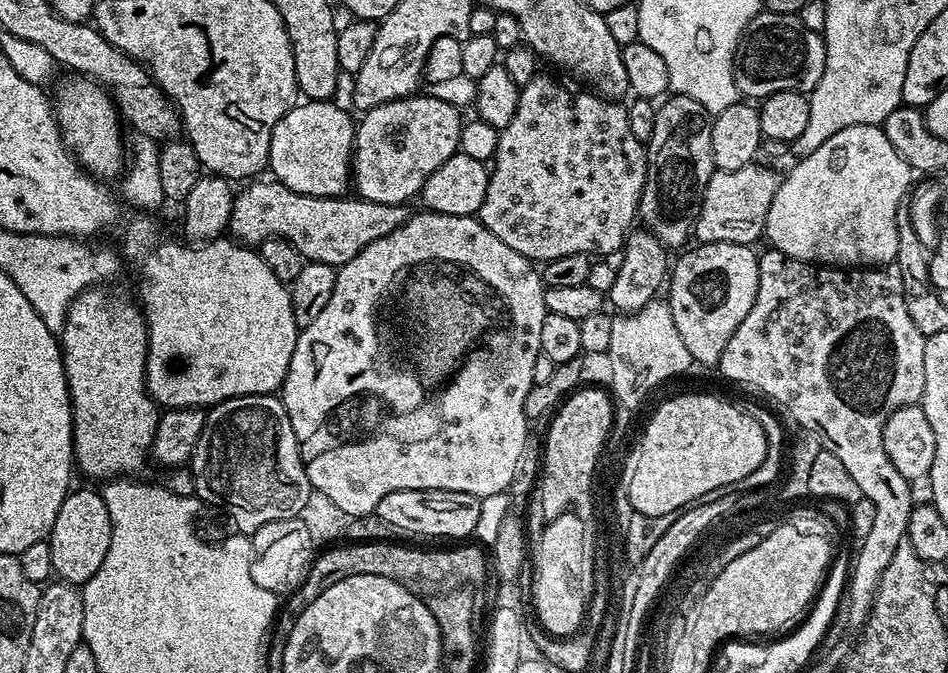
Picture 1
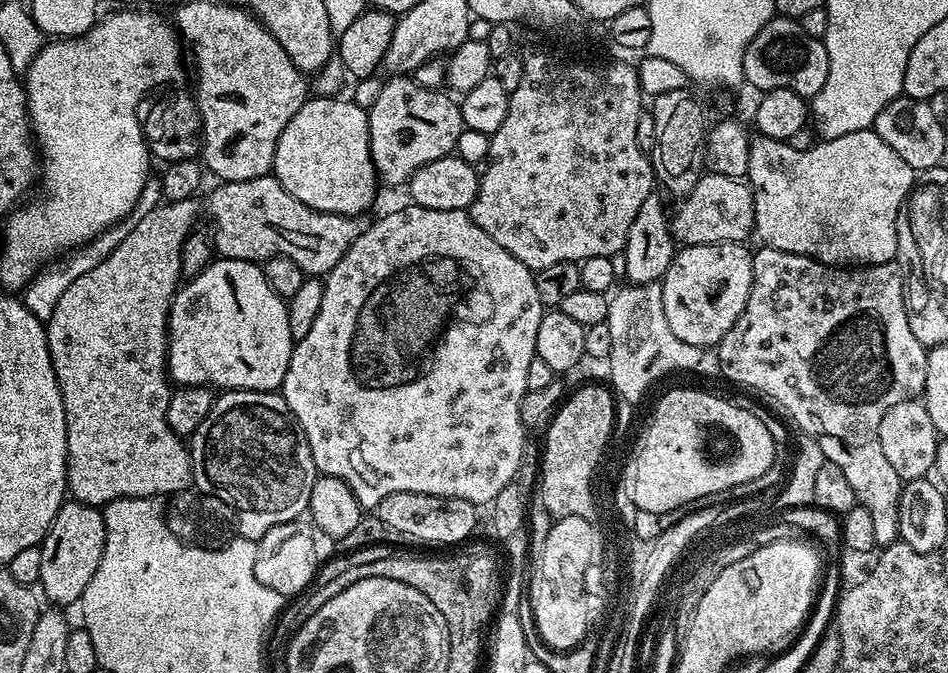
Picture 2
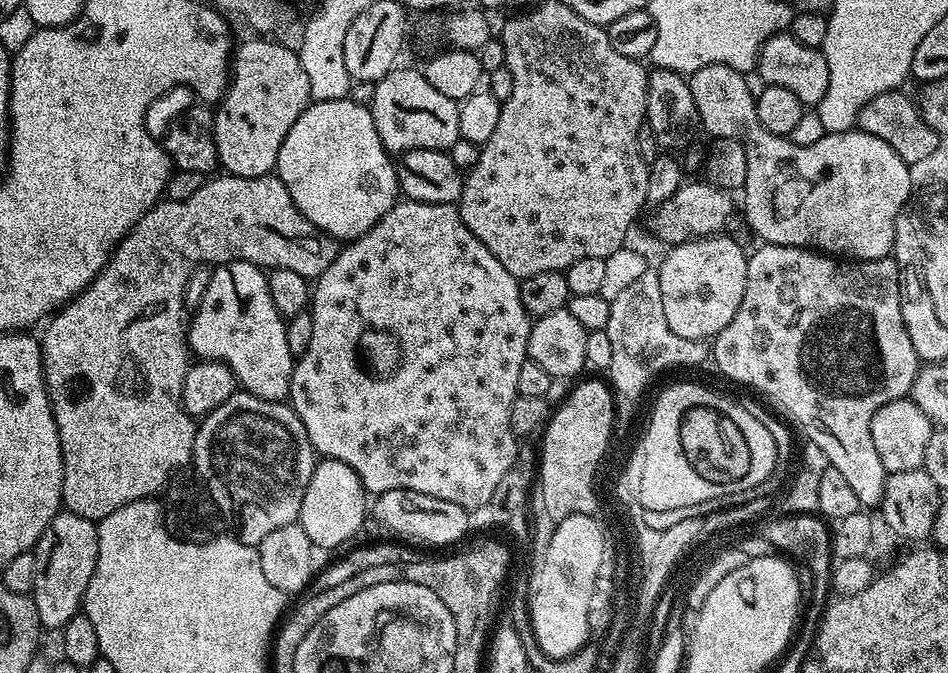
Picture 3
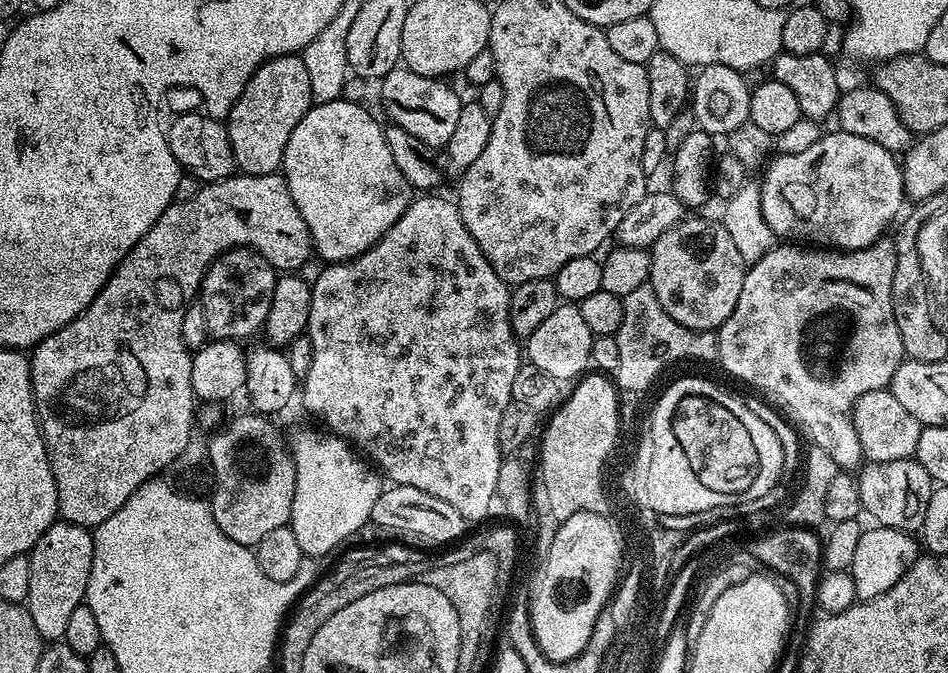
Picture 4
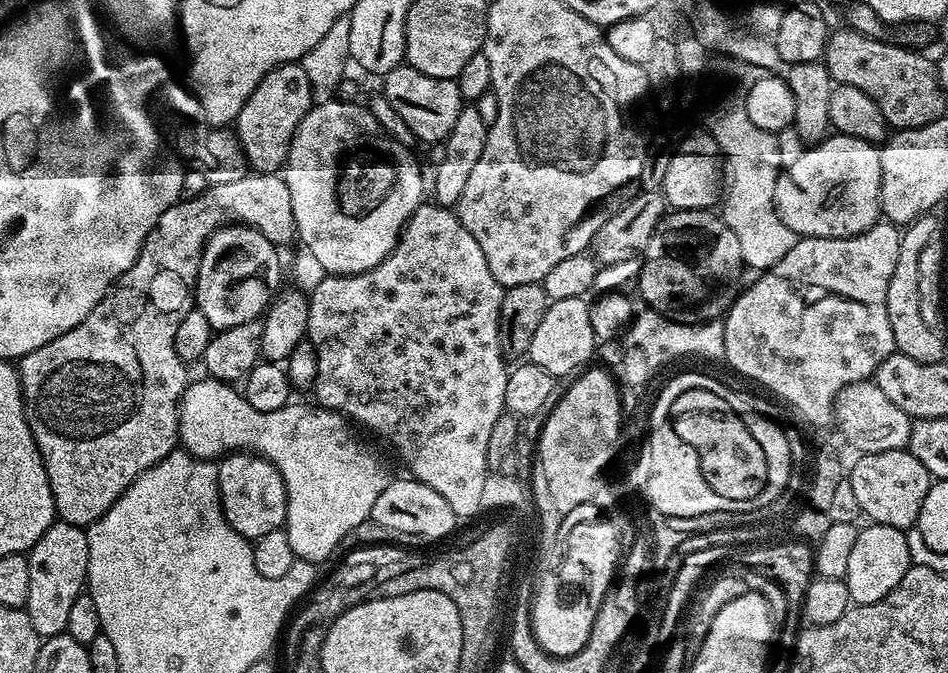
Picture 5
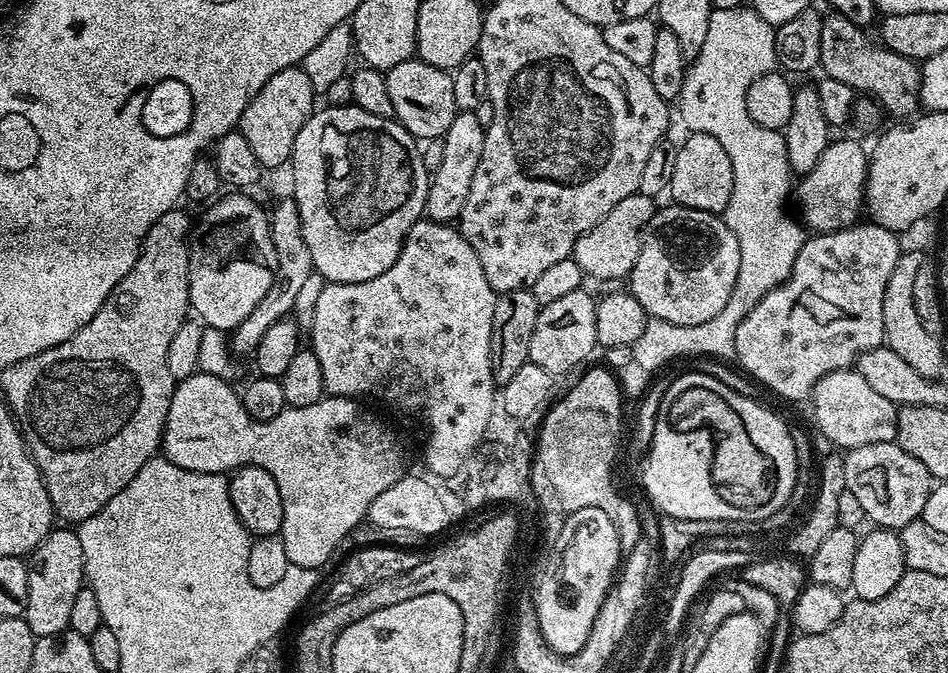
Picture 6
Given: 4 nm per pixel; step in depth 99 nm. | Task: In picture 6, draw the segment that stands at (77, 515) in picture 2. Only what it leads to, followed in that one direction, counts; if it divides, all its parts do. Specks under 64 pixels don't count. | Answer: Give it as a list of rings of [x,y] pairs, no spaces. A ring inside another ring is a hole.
[[[53,527],[47,538],[30,553],[27,565],[28,597],[22,618],[30,626],[33,636],[57,636],[68,628],[74,598],[86,584],[82,542],[78,542],[71,527]]]

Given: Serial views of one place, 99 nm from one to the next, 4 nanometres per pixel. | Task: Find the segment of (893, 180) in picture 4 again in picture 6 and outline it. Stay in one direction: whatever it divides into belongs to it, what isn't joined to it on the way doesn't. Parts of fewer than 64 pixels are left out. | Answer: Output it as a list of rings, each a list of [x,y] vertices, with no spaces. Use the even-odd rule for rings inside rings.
[[[833,139],[811,170],[799,177],[794,200],[800,203],[798,216],[813,233],[837,232],[861,219],[864,184],[868,180],[868,156],[852,140]]]

